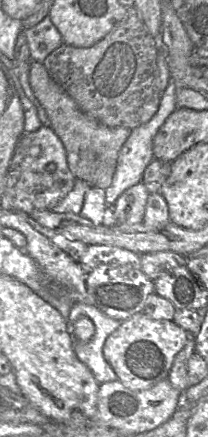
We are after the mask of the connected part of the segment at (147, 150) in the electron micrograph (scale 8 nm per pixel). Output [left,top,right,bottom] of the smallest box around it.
[105,75,177,206]

